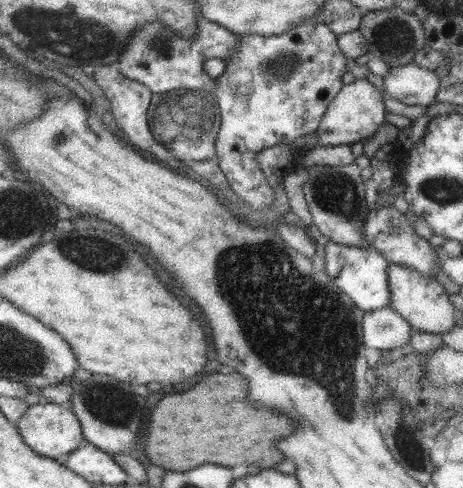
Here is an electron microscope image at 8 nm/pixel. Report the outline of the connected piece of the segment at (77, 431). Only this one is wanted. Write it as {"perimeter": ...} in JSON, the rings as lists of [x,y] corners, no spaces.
{"perimeter":[[[40,401],[30,405],[17,419],[16,429],[21,440],[33,451],[41,456],[58,461],[63,464],[68,454],[79,445],[84,444],[81,427],[77,417],[68,405],[47,403]]]}

